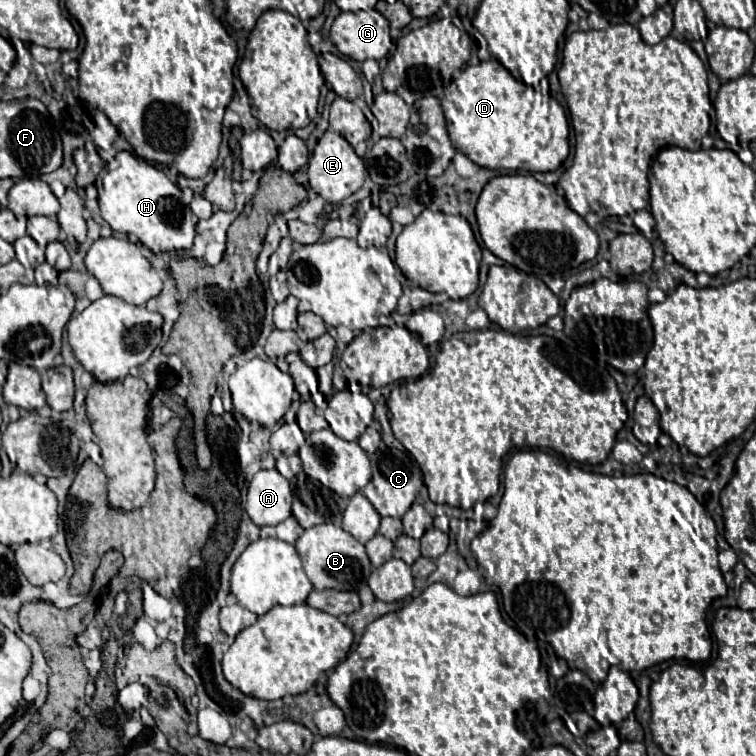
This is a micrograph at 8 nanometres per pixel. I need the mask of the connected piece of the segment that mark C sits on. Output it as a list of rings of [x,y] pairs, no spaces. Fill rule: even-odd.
[[[386,448],[370,454],[370,464],[372,464],[372,484],[378,494],[372,506],[378,510],[380,516],[402,518],[422,488],[422,472],[416,460],[408,452],[402,452],[398,448]]]

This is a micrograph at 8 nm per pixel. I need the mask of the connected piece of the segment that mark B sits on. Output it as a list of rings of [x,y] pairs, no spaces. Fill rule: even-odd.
[[[318,524],[304,530],[304,534],[296,540],[296,550],[302,558],[306,576],[310,578],[316,590],[326,590],[326,588],[356,590],[362,582],[368,580],[372,570],[364,546],[358,540],[354,540],[350,534],[346,534],[346,530],[334,524]]]

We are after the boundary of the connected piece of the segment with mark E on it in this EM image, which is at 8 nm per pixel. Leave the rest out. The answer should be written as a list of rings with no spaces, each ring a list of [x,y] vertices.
[[[326,130],[326,134],[318,140],[318,144],[312,152],[312,158],[308,162],[308,178],[310,178],[310,188],[316,194],[320,194],[330,204],[340,204],[342,200],[352,196],[364,184],[366,166],[364,166],[362,158],[356,156],[352,146],[338,132]]]

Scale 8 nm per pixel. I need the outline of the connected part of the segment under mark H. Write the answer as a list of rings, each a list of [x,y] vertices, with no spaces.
[[[120,152],[116,164],[95,181],[102,218],[122,234],[134,234],[154,254],[170,250],[190,250],[198,218],[182,202],[182,192],[166,174],[132,152]]]

